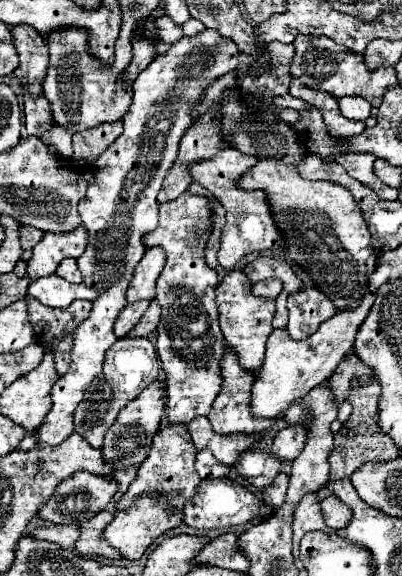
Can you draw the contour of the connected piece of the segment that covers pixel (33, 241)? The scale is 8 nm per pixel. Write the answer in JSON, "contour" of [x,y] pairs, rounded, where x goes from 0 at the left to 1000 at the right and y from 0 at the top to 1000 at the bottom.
{"contour":[[[55,391],[47,406],[52,427],[62,436],[77,436],[77,432],[92,425],[92,418],[107,411],[102,401],[62,391]]]}

